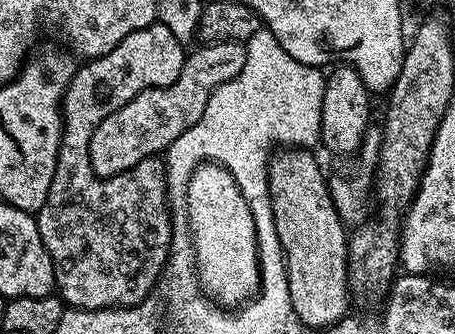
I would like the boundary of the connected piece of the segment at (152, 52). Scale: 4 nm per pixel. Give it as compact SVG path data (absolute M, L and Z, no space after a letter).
M157 22L122 38L122 42L118 42L110 54L81 63L66 90L54 182L50 182L50 194L46 194L46 202L42 210L35 213L35 217L38 234L42 234L42 242L54 266L58 295L69 309L97 312L103 308L131 308L134 304L142 304L151 297L164 265L168 263L172 213L168 206L163 159L143 160L129 172L101 178L94 174L90 166L90 138L94 130L98 130L98 122L102 122L102 118L126 106L126 102L130 102L130 98L142 90L170 86L170 82L182 74L185 55L185 45L180 44L174 34L170 34L166 25Z

